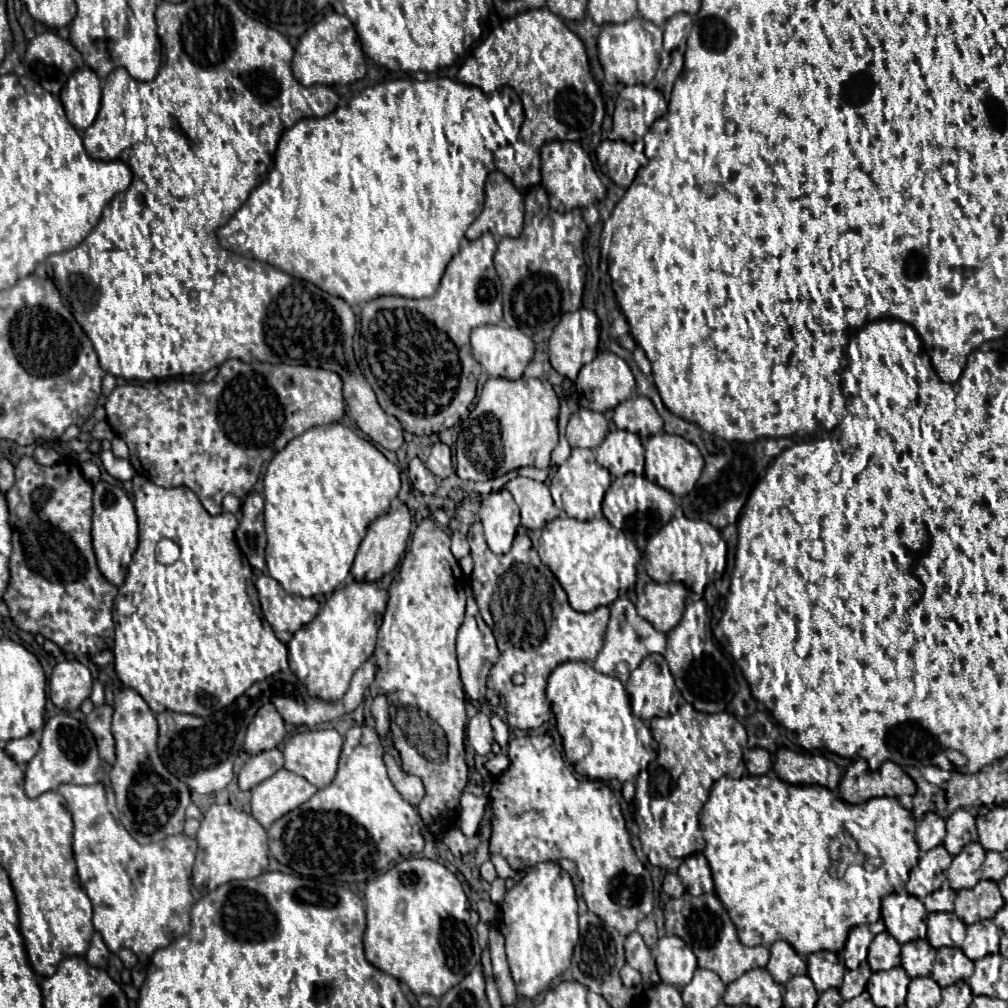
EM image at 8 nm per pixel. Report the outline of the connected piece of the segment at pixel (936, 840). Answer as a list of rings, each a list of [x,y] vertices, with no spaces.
[[[928,812],[916,828],[916,842],[922,852],[928,852],[930,848],[942,844],[944,836],[946,836],[946,824],[944,818],[940,818],[936,812]]]

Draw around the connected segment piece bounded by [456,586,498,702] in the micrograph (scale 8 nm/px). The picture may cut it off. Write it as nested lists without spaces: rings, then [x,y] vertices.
[[[467,586],[466,611],[464,624],[458,630],[458,640],[456,640],[456,650],[458,650],[458,666],[460,666],[460,678],[464,684],[464,692],[472,702],[486,702],[486,678],[492,668],[492,664],[498,660],[498,648],[492,630],[486,625],[479,614],[472,589]]]

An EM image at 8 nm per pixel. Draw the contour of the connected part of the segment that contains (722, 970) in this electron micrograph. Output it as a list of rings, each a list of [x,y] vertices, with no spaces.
[[[684,892],[680,898],[672,898],[666,902],[664,918],[666,918],[666,922],[664,922],[666,934],[680,936],[696,954],[698,966],[716,972],[724,984],[734,982],[738,976],[742,976],[748,970],[764,968],[768,964],[770,952],[766,946],[748,948],[738,940],[736,928],[716,894],[692,896],[692,894]]]

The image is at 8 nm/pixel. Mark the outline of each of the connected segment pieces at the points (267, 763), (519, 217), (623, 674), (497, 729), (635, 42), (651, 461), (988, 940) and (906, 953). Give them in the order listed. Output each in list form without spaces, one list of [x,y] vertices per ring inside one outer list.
[[[272,748],[272,750],[252,754],[238,774],[238,786],[242,790],[252,790],[256,784],[270,778],[282,766],[284,766],[284,758],[282,758],[280,748]]]
[[[498,170],[490,172],[486,180],[484,210],[468,227],[467,239],[475,240],[486,232],[516,238],[522,232],[522,222],[524,222],[522,194],[502,172]]]
[[[618,598],[610,604],[610,622],[606,628],[604,636],[604,648],[600,650],[598,658],[592,662],[594,670],[614,676],[626,684],[630,678],[630,672],[638,668],[638,664],[654,652],[664,652],[666,650],[666,634],[658,632],[648,620],[642,620],[636,612],[636,606],[628,598]]]
[[[496,712],[490,714],[490,722],[492,722],[492,728],[494,728],[494,738],[502,746],[502,750],[504,750],[506,744],[508,744],[508,726],[500,720],[500,716]]]
[[[636,14],[624,24],[604,24],[598,38],[598,58],[604,68],[604,76],[610,84],[650,84],[658,70],[658,56],[662,50],[662,28]]]
[[[662,432],[662,434],[658,434],[658,436],[652,436],[652,438],[648,440],[648,444],[646,444],[646,464],[645,455],[642,462],[644,462],[644,472],[636,475],[644,475],[650,482],[666,488],[666,490],[672,492],[674,496],[686,496],[688,492],[692,492],[692,488],[694,488],[694,484],[696,484],[696,480],[700,478],[700,472],[702,472],[702,468],[704,468],[704,458],[702,458],[700,450],[696,448],[696,444],[688,442],[688,440],[682,438],[682,436],[666,434],[666,432]]]
[[[980,920],[980,922],[968,926],[968,934],[962,944],[962,952],[970,960],[980,960],[988,954],[996,954],[998,938],[1000,938],[1000,932],[998,932],[996,924],[992,920]]]
[[[914,940],[902,946],[902,968],[910,978],[930,976],[936,950],[928,940]]]

